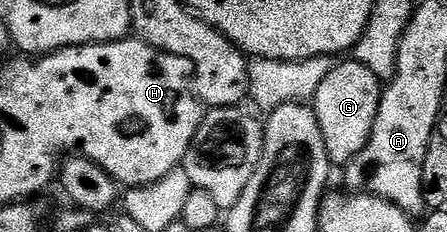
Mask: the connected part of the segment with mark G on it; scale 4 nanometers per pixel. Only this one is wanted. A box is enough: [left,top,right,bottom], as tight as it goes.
[312,58,384,166]

